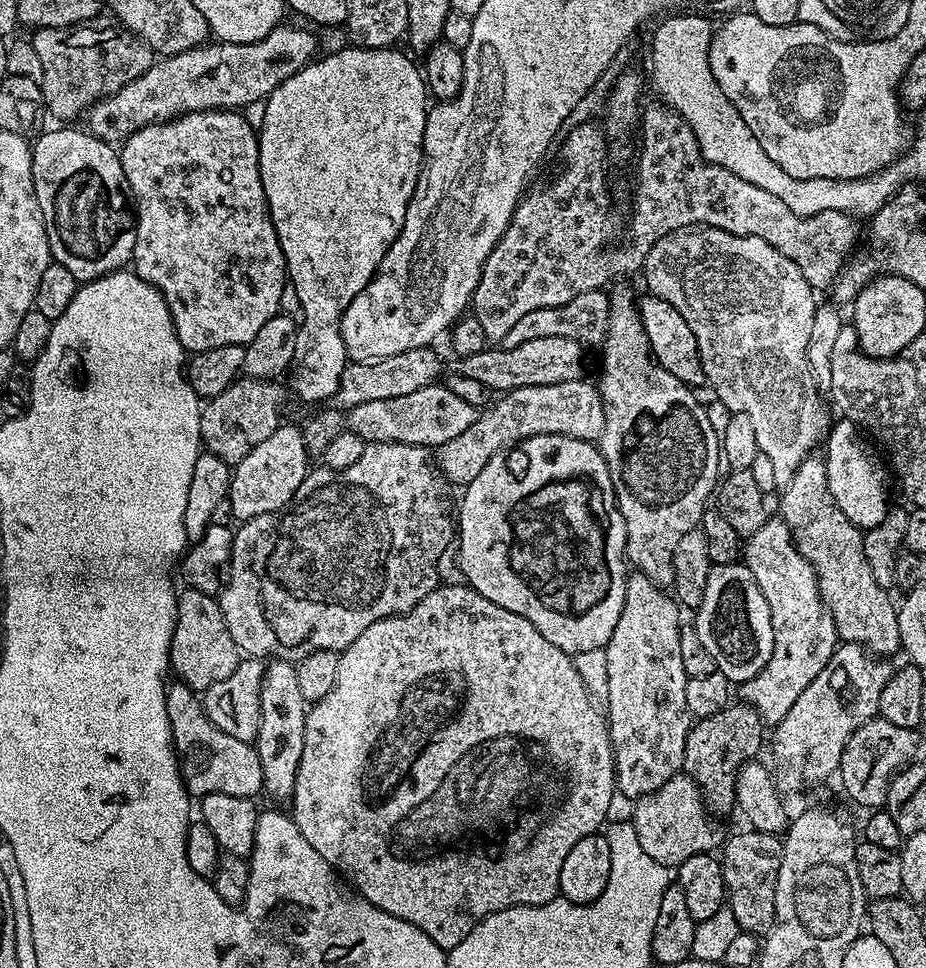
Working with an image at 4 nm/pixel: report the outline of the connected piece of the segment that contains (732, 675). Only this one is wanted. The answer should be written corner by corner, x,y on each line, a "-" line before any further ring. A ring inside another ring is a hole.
718,564
706,578
706,592
694,610
698,639
714,658
716,670
729,682
754,678
770,662
774,650
774,626
770,622
770,606
762,598
762,590
754,582
750,570
743,564

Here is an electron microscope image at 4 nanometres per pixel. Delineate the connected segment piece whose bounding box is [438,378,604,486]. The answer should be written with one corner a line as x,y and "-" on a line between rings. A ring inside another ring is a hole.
588,378
526,386
513,392
505,392
497,400
500,401
496,405
493,403
484,410
489,412
481,411
477,415
474,426
470,426
466,434
458,434
458,438
440,445
438,467
453,485
467,486
474,478
478,478
478,474
482,474
482,466
486,466
490,458
531,436
562,434
596,442
602,434
604,403
599,387
593,381
591,384

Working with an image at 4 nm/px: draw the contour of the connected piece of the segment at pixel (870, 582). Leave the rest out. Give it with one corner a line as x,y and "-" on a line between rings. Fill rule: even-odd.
819,455
802,461
783,485
779,515
792,531
796,548
810,562
820,587
824,607
832,616
837,637
850,644
861,644
873,654
901,651
897,605
892,604
889,589
874,582
870,562
864,553
864,532
857,528
834,502
826,478
826,466

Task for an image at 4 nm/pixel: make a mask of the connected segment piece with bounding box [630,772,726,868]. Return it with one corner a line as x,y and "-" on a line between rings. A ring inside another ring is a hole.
676,773
657,791
641,796
635,801
633,808
634,814
630,816
630,820
635,826
639,844
646,854
664,867
679,867
686,858
695,856
692,848
688,848
688,840
712,840
713,850
719,849
725,841
726,835
710,819
703,792
697,786
696,780
687,773
-
696,812
700,812
700,820
708,820
708,832
700,832
700,836
696,836

